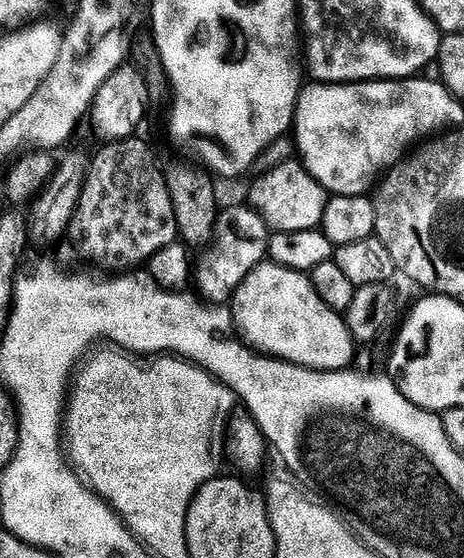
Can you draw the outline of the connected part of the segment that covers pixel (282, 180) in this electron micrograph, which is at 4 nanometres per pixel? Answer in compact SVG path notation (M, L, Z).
M302 162L279 163L272 171L267 171L250 188L250 206L255 206L255 211L272 227L272 232L281 231L314 231L322 224L325 209L329 198L328 191L307 172Z

